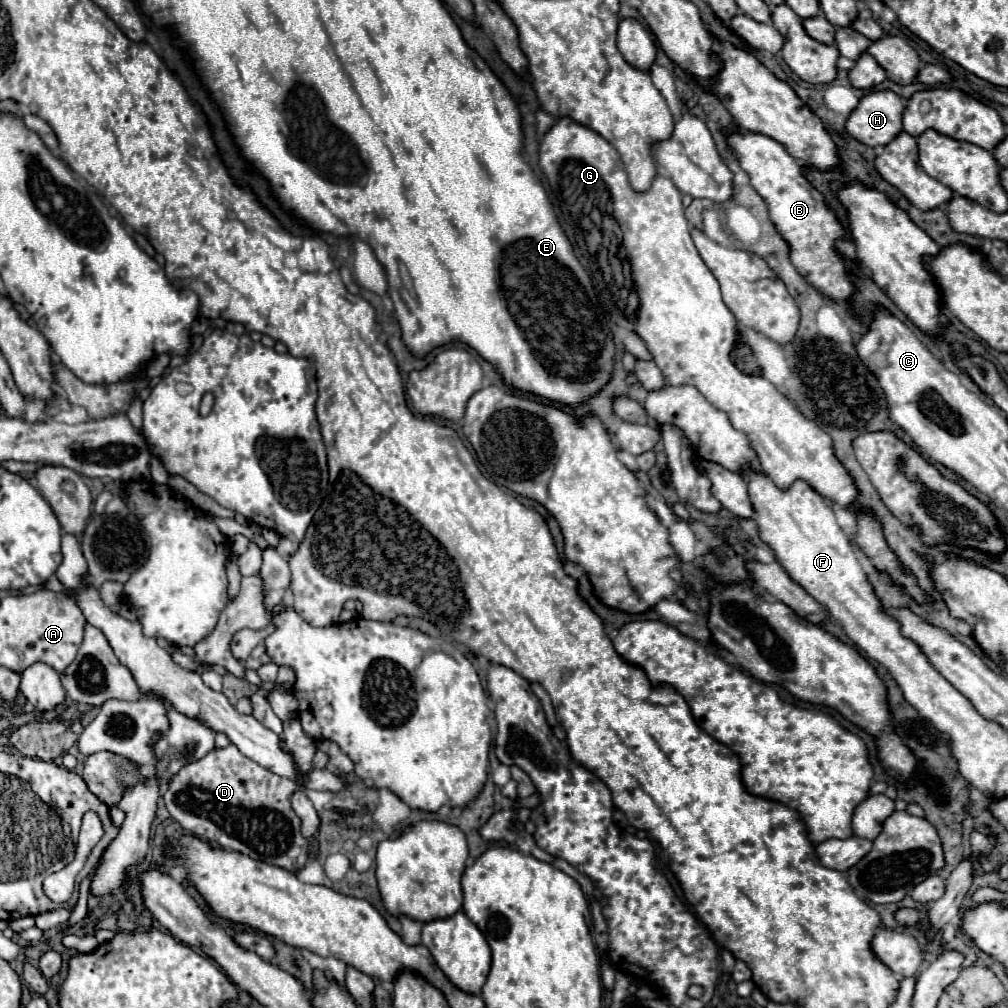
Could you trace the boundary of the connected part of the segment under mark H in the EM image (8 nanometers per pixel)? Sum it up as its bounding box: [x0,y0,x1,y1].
[847,91,905,147]

